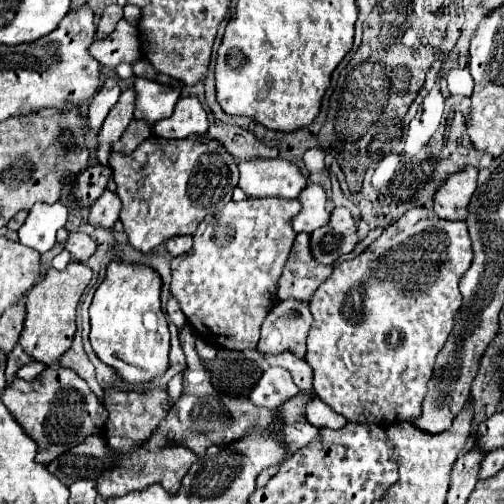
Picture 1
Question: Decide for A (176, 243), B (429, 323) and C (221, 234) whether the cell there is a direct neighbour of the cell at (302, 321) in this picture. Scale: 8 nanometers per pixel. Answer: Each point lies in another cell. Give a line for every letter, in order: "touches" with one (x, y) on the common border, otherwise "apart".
A: apart
B: touches (309, 329)
C: touches (262, 323)

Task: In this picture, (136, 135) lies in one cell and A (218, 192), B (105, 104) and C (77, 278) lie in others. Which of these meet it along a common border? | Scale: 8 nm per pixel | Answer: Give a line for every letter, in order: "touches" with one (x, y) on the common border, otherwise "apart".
A: touches (135, 148)
B: apart
C: apart

